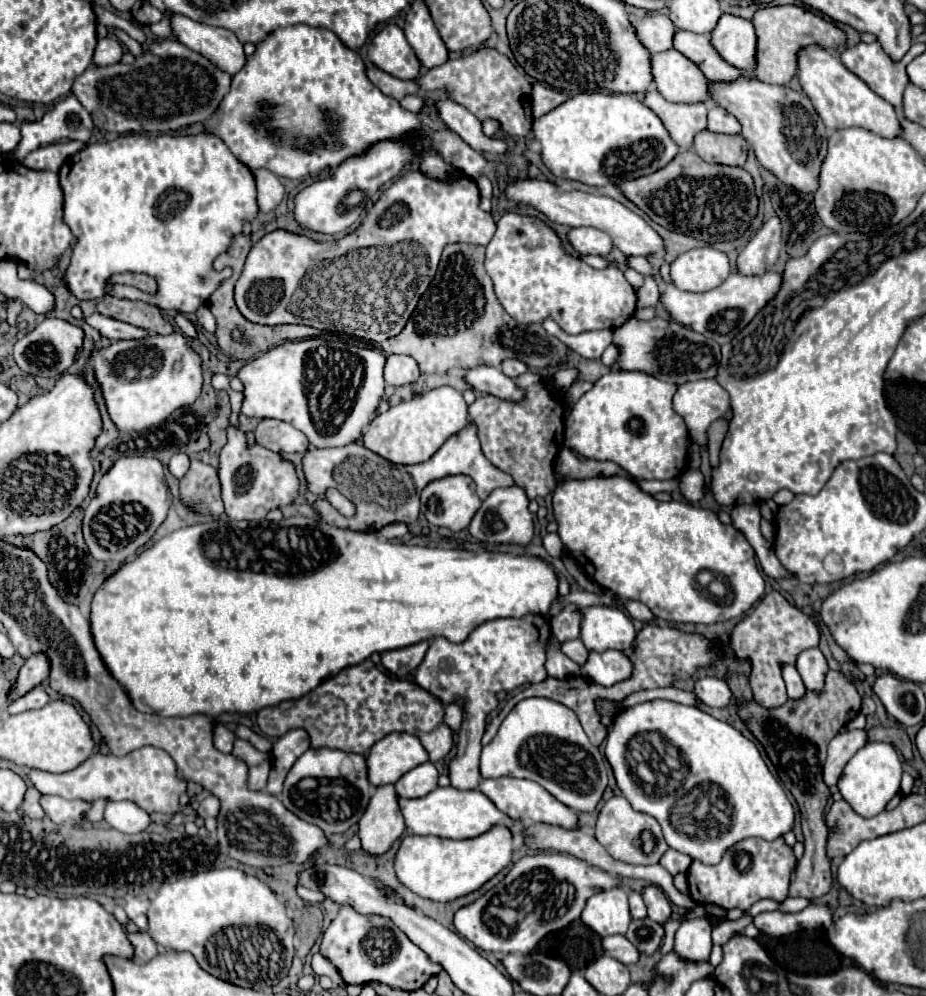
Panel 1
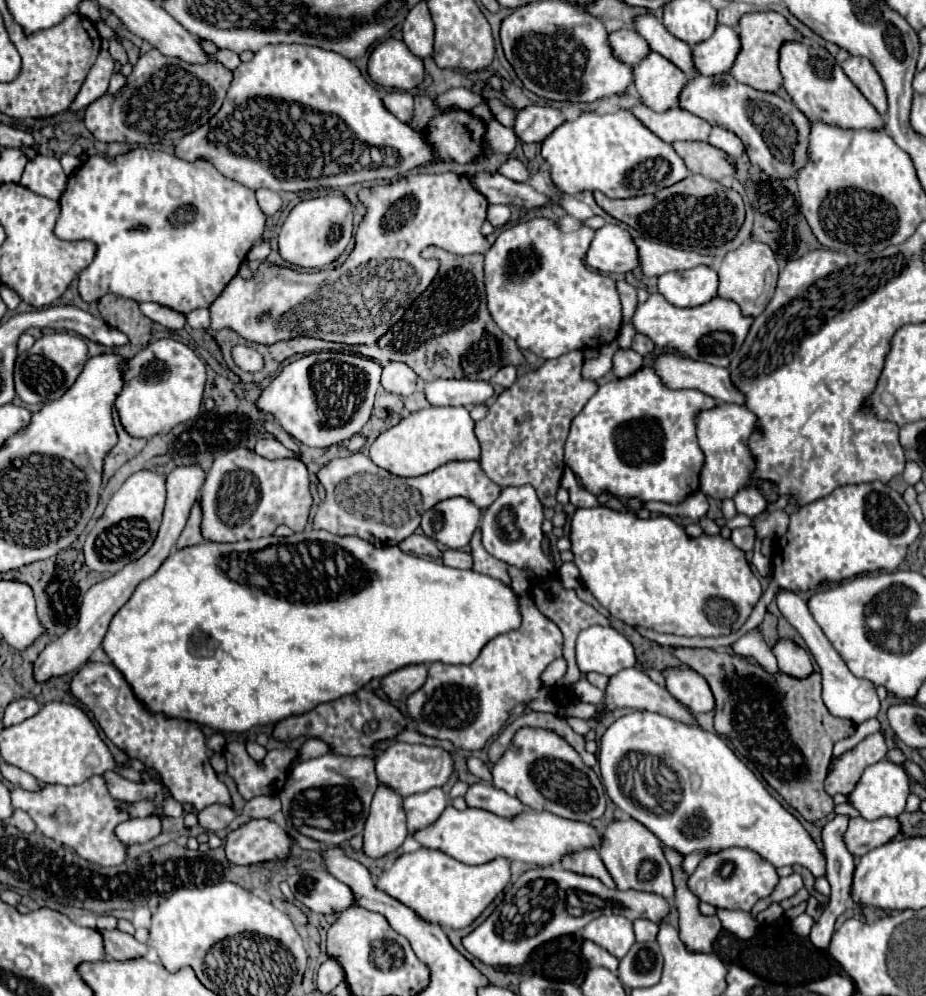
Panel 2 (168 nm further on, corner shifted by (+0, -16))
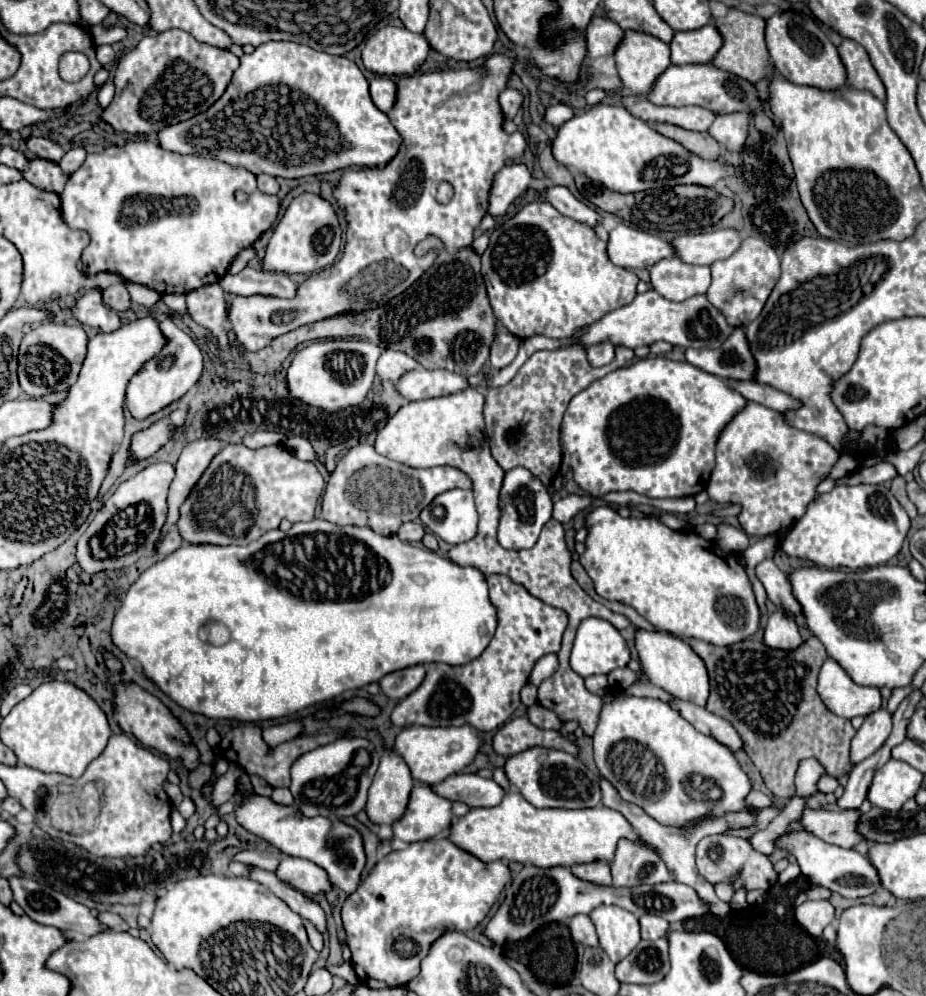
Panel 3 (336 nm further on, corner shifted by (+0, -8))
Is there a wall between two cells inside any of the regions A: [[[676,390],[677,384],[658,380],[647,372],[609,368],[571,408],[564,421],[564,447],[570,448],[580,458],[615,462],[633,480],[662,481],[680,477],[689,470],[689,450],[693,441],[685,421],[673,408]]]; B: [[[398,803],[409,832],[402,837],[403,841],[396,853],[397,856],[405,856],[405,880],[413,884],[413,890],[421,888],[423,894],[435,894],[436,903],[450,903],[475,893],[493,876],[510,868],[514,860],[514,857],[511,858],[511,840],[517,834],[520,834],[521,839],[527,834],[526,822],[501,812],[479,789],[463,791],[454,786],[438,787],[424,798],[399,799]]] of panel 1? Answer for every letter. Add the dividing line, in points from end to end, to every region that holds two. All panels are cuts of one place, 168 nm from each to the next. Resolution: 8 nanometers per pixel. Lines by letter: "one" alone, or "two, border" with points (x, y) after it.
A: one
B: two, border (408, 833), (432, 834), (457, 840), (468, 839), (475, 838), (500, 823), (514, 836)

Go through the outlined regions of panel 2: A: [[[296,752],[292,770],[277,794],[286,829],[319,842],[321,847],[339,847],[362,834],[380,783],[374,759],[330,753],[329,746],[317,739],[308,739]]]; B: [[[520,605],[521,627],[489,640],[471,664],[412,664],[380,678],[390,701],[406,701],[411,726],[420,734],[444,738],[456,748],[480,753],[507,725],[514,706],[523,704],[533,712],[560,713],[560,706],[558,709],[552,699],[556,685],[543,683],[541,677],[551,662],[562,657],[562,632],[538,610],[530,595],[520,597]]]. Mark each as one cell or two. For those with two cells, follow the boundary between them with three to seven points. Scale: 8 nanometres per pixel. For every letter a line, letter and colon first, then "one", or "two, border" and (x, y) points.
A: two, border (328, 752), (311, 758), (294, 763)
B: two, border (427, 666), (425, 681), (404, 699)

